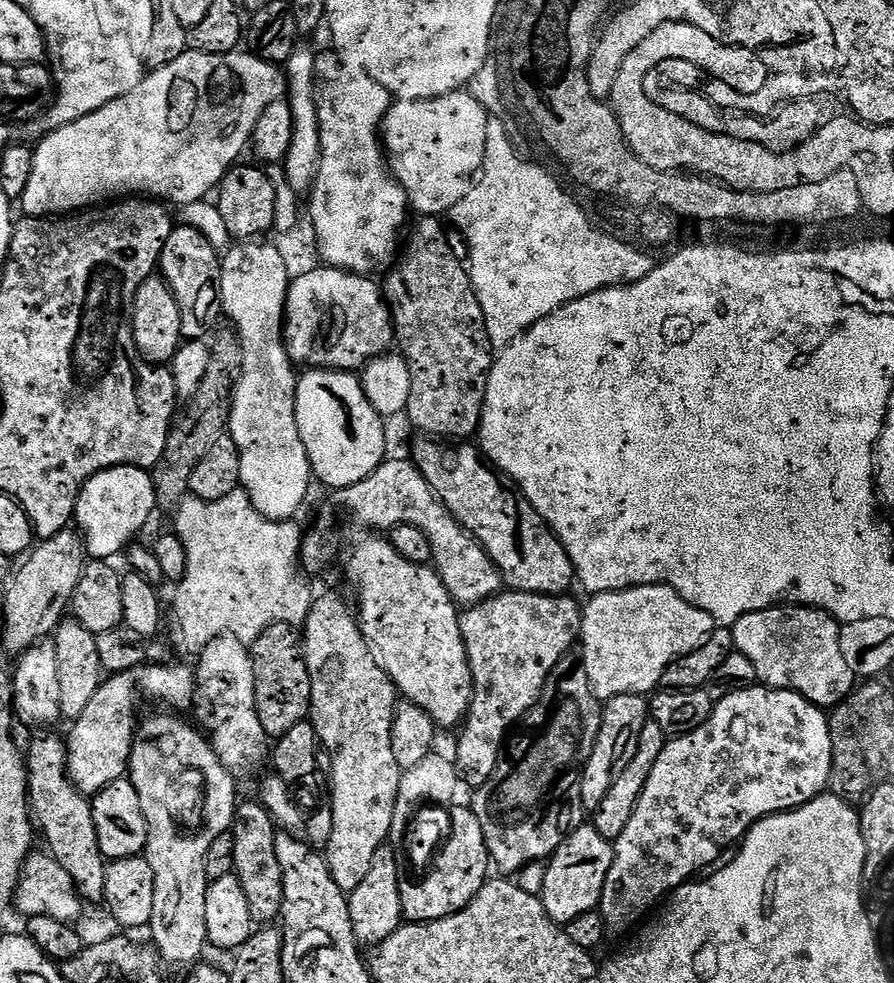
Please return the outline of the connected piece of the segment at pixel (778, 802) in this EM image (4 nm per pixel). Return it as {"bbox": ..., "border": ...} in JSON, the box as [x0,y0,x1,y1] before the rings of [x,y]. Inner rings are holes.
{"bbox":[598,686,831,933],"border":[[[753,686],[715,701],[710,718],[698,730],[665,743],[658,762],[654,762],[654,770],[650,770],[650,778],[646,778],[646,790],[642,790],[626,830],[614,841],[614,862],[610,874],[606,874],[606,886],[598,905],[605,929],[609,933],[630,931],[665,897],[697,874],[711,869],[731,844],[739,845],[752,825],[825,795],[831,779],[828,716],[805,696],[781,688]]]}

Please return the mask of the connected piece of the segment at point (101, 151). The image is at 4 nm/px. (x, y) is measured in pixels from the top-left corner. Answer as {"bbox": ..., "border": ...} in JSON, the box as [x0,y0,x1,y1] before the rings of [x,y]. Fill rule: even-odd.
{"bbox":[20,50,266,218],"border":[[[185,50],[178,58],[174,58],[174,62],[170,62],[161,68],[151,69],[145,75],[142,83],[134,86],[134,90],[130,90],[130,94],[102,106],[102,109],[86,118],[53,129],[42,138],[44,140],[33,149],[31,172],[20,199],[21,213],[30,217],[52,218],[120,200],[129,194],[139,194],[144,198],[155,198],[157,201],[167,202],[169,205],[198,203],[211,188],[212,191],[219,189],[221,178],[243,157],[240,155],[243,154],[244,148],[246,152],[249,147],[253,130],[257,126],[257,120],[261,113],[264,112],[266,103],[266,97],[264,97],[264,71],[266,71],[265,63],[247,50],[237,50],[226,54],[202,54],[201,52]]]}

